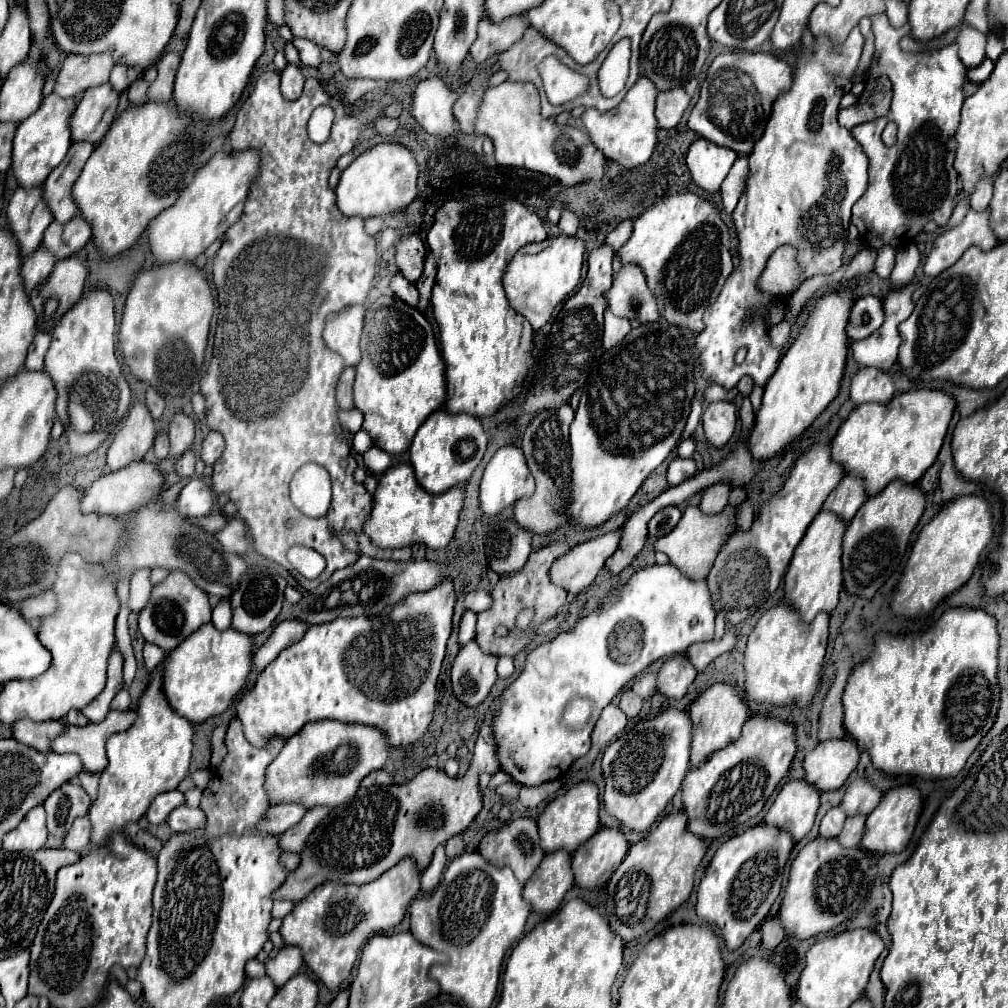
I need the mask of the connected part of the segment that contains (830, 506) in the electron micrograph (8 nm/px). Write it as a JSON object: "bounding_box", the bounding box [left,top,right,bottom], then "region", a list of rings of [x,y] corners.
{"bounding_box":[824,475,866,523],"region":[[[844,475],[844,479],[840,481],[840,485],[828,495],[828,499],[824,501],[826,511],[834,511],[844,523],[848,523],[856,511],[860,509],[860,505],[866,501],[866,491],[862,485],[862,479],[852,477],[852,475]]]}

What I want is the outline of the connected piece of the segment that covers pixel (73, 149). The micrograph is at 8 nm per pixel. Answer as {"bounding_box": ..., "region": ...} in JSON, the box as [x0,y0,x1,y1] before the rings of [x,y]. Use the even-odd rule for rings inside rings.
{"bounding_box":[44,143,92,223],"region":[[[72,143],[64,161],[48,175],[44,183],[44,199],[54,213],[54,219],[60,223],[70,221],[78,213],[78,207],[72,201],[72,185],[82,173],[82,167],[92,155],[92,151],[92,143]]]}

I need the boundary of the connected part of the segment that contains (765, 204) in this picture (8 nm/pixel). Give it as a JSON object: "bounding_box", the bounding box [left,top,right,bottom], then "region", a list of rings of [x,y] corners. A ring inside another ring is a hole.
{"bounding_box":[696,27,868,389],"region":[[[854,27],[848,39],[840,45],[832,45],[824,35],[814,39],[810,49],[802,49],[798,53],[798,63],[794,71],[792,87],[778,95],[772,105],[772,115],[768,119],[766,131],[762,139],[754,145],[748,155],[748,177],[742,197],[734,209],[734,225],[740,241],[740,265],[734,269],[716,303],[712,303],[704,311],[704,331],[696,335],[696,345],[700,347],[700,365],[702,377],[722,385],[724,389],[732,389],[744,375],[750,375],[756,385],[766,385],[766,381],[774,375],[778,367],[778,359],[782,347],[774,347],[770,341],[770,327],[761,317],[761,311],[774,302],[780,302],[776,297],[762,293],[756,289],[756,281],[762,275],[768,257],[782,245],[790,245],[796,249],[796,261],[802,269],[802,279],[814,277],[818,273],[834,273],[842,267],[842,251],[848,241],[850,227],[850,211],[852,205],[864,195],[868,187],[868,157],[852,137],[848,129],[838,123],[838,105],[844,95],[842,87],[834,83],[834,77],[844,77],[852,80],[860,55],[864,49],[864,35],[858,27]],[[740,347],[748,347],[748,355],[742,365],[734,363],[734,355]]]}

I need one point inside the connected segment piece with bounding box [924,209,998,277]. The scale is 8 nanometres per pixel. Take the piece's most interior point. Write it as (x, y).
(974, 230)

